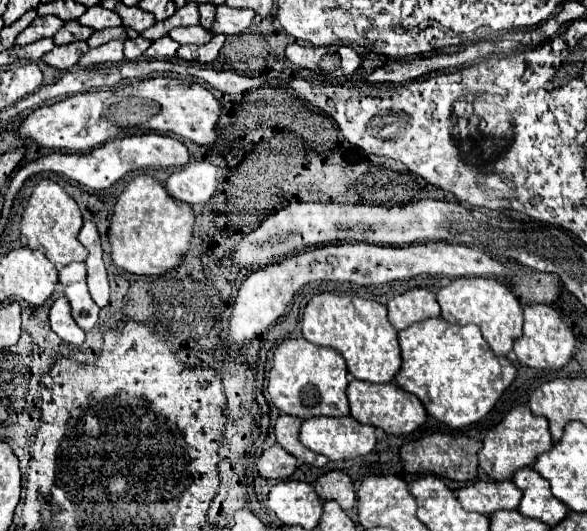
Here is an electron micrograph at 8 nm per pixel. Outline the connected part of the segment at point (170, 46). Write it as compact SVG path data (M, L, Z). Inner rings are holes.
M169 35L163 37L163 39L157 39L147 51L145 51L145 57L147 59L169 59L177 53L179 45L177 41L173 41Z

